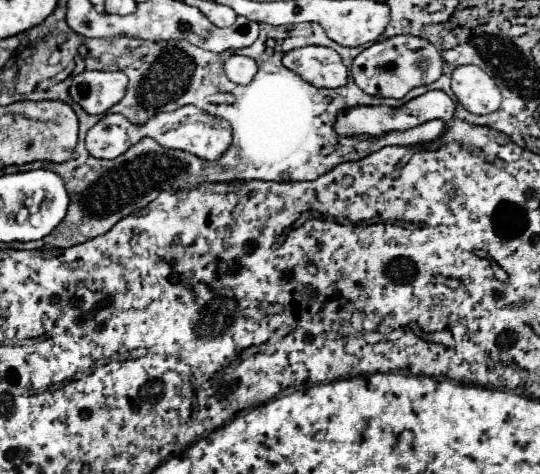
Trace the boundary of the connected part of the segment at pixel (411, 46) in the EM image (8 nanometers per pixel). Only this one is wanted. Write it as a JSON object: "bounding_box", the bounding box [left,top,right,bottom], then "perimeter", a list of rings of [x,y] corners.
{"bounding_box":[351,36,441,98],"perimeter":[[[393,36],[381,42],[371,44],[369,48],[365,48],[351,66],[351,76],[355,80],[355,84],[377,98],[403,98],[409,90],[423,86],[423,84],[431,84],[441,76],[441,52],[425,38],[417,38],[417,36]]]}

